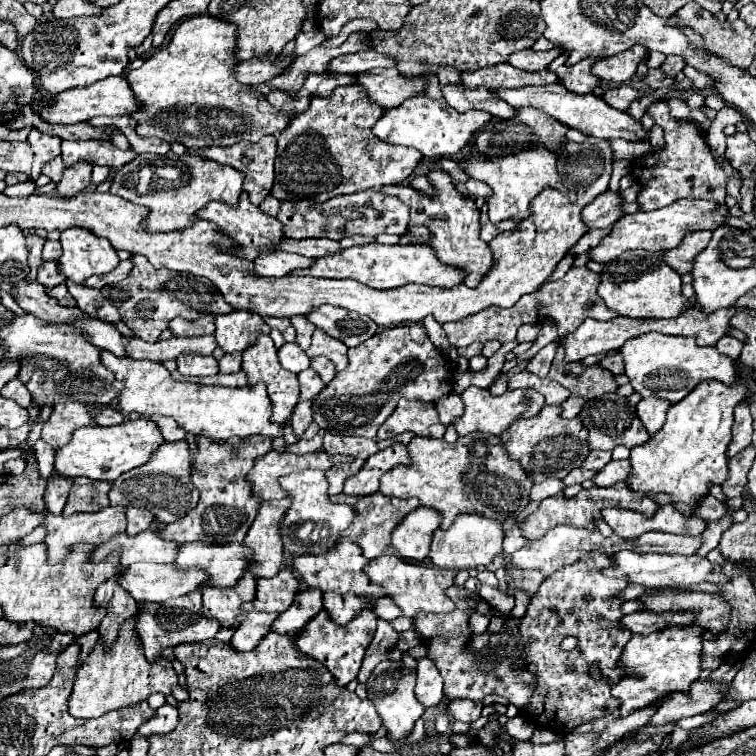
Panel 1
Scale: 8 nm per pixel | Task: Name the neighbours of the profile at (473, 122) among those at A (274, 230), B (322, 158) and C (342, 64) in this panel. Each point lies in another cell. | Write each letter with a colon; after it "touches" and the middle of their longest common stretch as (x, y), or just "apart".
A: apart
B: touches (392, 143)
C: apart

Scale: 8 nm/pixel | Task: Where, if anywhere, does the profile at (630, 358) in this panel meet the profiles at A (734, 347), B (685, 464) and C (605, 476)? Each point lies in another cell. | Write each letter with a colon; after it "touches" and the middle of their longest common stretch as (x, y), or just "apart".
A: touches (724, 354)
B: touches (707, 381)
C: apart

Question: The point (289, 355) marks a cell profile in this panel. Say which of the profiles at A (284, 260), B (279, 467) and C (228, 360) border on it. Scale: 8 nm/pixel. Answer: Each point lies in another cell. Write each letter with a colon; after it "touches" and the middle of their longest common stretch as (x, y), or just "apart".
A: apart
B: apart
C: apart

